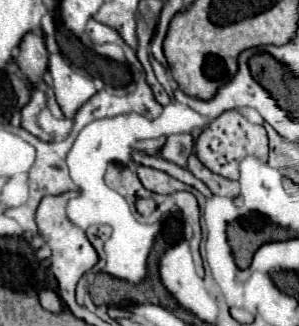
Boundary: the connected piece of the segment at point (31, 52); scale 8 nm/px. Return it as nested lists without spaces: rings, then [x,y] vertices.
[[[29,32],[19,46],[17,64],[19,64],[19,70],[25,74],[31,88],[37,88],[37,84],[41,82],[47,70],[47,58],[49,54],[45,48],[45,38],[37,32]]]

